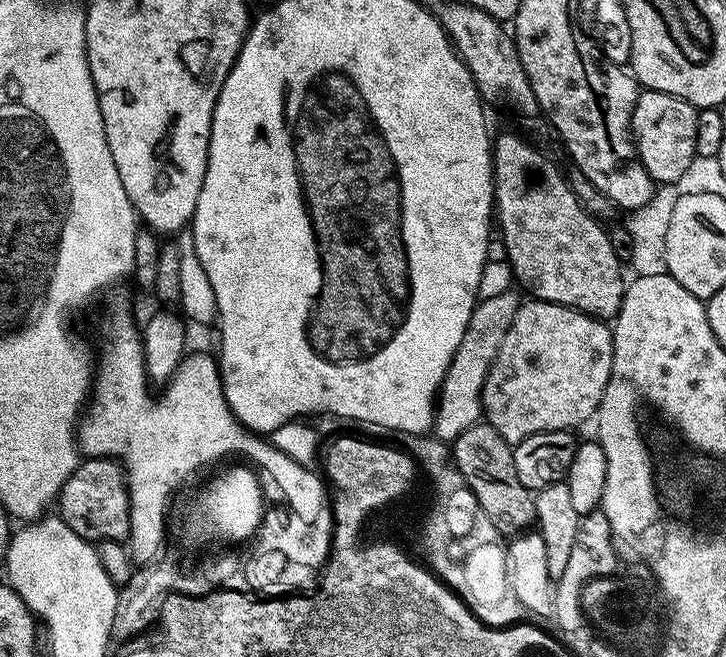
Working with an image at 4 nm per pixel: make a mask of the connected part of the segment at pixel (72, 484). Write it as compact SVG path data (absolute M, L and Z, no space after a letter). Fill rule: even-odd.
M102 456L81 459L62 486L58 514L66 526L84 540L127 541L130 534L130 498L123 468L117 461Z

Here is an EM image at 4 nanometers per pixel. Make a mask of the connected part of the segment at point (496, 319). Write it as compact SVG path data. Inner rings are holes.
M511 288L495 297L477 301L474 311L471 312L466 332L443 376L436 399L436 411L433 413L433 435L444 443L453 443L462 432L481 419L481 391L485 386L485 378L488 377L489 368L496 360L506 332L510 330L510 324L514 322L514 316L522 303L521 295L519 297L516 292Z

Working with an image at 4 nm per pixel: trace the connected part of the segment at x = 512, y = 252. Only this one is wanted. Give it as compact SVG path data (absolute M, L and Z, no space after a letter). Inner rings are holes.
M504 132L494 140L492 149L494 173L494 216L498 221L498 232L504 239L506 261L512 267L517 285L528 291L537 300L554 302L567 308L576 308L587 316L611 321L622 306L626 287L626 275L622 262L614 254L605 225L593 216L574 194L568 177L544 152L527 144L516 132Z

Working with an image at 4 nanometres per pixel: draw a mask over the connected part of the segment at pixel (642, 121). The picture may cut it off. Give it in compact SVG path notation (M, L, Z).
M644 90L637 95L636 105L632 111L632 140L636 144L636 154L640 157L646 174L650 174L650 178L657 185L675 184L682 181L683 176L691 170L692 163L697 163L695 139L698 135L698 120L698 109L674 94Z

